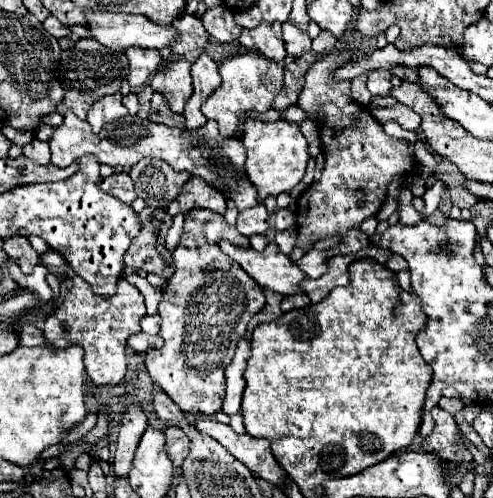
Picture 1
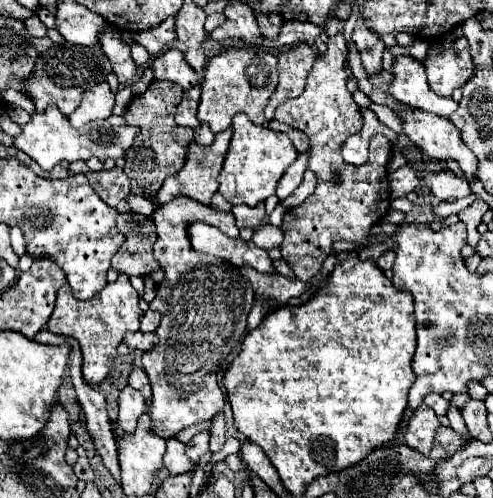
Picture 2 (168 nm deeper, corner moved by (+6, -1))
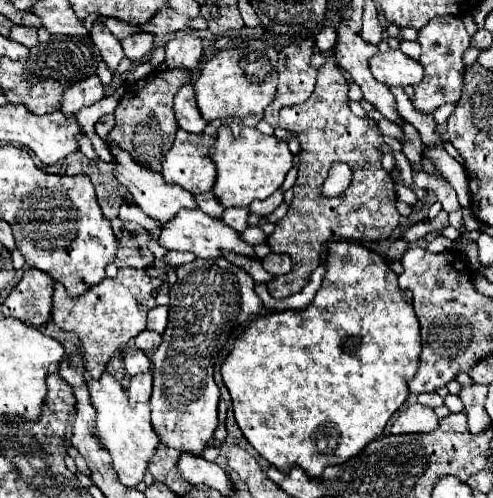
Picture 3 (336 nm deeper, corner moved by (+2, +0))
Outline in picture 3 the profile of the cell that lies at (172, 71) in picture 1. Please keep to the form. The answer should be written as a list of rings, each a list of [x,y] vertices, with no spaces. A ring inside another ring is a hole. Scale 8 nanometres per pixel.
[[[187,34],[187,36],[181,36],[181,38],[173,38],[167,46],[167,64],[169,68],[189,68],[191,72],[197,70],[199,66],[199,60],[203,56],[203,42],[201,38],[193,36],[193,34]]]

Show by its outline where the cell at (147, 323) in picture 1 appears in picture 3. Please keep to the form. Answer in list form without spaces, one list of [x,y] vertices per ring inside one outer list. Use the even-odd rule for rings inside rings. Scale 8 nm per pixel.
[[[155,306],[153,310],[149,310],[149,322],[147,322],[147,330],[153,330],[157,334],[163,334],[167,326],[167,306]]]

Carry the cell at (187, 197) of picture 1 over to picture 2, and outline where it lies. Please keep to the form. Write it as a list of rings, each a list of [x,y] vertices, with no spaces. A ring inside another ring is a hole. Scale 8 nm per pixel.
[[[227,127],[227,131],[221,131],[215,135],[215,143],[211,147],[197,147],[195,143],[189,147],[187,151],[187,161],[185,161],[185,167],[177,173],[177,175],[171,175],[169,179],[165,179],[161,191],[157,193],[157,201],[159,203],[169,203],[171,199],[177,199],[177,197],[191,197],[199,203],[205,203],[209,205],[211,203],[211,197],[217,193],[219,189],[219,183],[217,183],[217,177],[221,173],[221,167],[223,167],[223,161],[225,161],[225,153],[227,153],[227,147],[231,143],[231,127]]]

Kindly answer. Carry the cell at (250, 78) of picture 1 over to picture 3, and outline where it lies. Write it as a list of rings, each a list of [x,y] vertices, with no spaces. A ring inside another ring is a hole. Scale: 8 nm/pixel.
[[[245,38],[233,48],[227,48],[215,54],[199,72],[197,80],[193,82],[193,88],[195,88],[197,106],[207,122],[213,122],[217,118],[227,120],[229,116],[235,116],[235,118],[241,118],[245,126],[257,126],[257,122],[263,120],[265,106],[273,100],[277,92],[277,50],[261,38]]]

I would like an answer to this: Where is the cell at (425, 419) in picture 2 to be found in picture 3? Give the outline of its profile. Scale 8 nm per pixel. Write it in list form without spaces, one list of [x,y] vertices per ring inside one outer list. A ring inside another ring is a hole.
[[[419,402],[407,406],[393,420],[389,432],[391,434],[409,434],[409,432],[433,432],[437,428],[437,416],[431,408],[421,406]]]

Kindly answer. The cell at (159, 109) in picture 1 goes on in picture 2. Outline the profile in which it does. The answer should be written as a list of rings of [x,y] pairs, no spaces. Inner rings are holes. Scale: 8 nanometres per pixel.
[[[153,81],[143,95],[131,99],[127,113],[123,115],[127,119],[127,125],[135,125],[141,129],[141,139],[137,139],[137,147],[133,147],[129,155],[125,155],[125,165],[123,165],[123,171],[131,181],[133,195],[155,199],[163,181],[169,175],[179,173],[181,167],[185,165],[187,149],[193,143],[193,129],[179,127],[173,119],[181,97],[183,91],[175,83]]]

